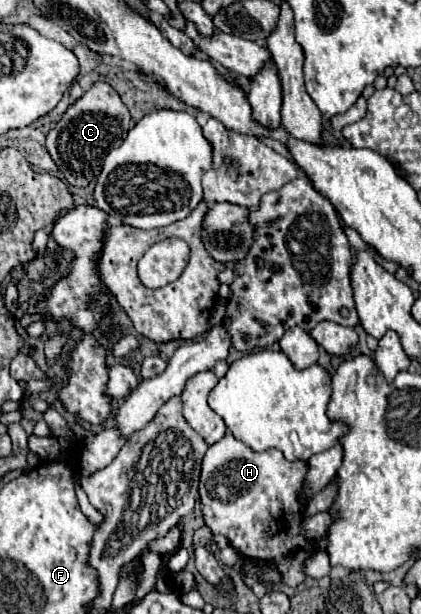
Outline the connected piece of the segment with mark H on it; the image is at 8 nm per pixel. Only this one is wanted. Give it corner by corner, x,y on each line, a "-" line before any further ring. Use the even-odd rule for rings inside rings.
226,432
226,436
220,442
208,448
204,462
202,462
202,476
200,476
198,492
200,492
202,516
204,516
206,526
214,534
224,534
242,556
254,558
258,562
274,564
282,574
282,582
288,586
298,586
306,578
302,574
304,560
314,554
314,544
310,544
306,538
298,534
300,520
304,516
304,504
300,500
300,490
302,490
306,470
308,470
306,462
302,460
288,462
284,460
282,452
278,452
276,448
254,452
246,448
240,440
236,440
230,432

